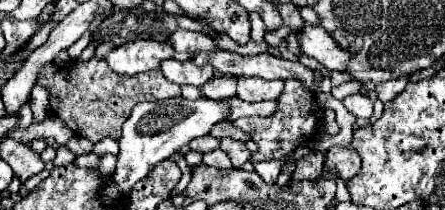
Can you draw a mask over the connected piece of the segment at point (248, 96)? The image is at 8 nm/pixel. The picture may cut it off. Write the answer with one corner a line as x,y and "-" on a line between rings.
238,78
238,98
246,102
278,100
284,88
282,80
262,80
262,78

